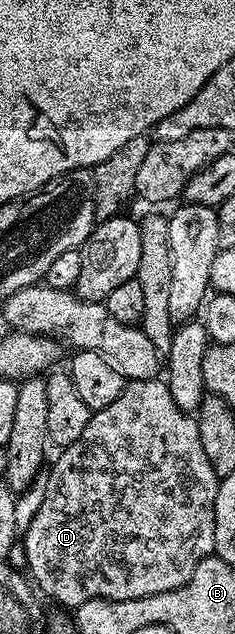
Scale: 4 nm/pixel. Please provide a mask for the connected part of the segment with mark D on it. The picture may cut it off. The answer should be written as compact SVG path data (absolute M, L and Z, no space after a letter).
M165 380L127 381L124 391L116 395L113 403L108 407L91 412L88 427L80 434L76 443L65 446L62 453L49 466L45 474L46 486L42 489L42 501L37 502L38 510L28 527L28 531L21 538L20 544L26 552L26 569L28 577L36 586L37 592L62 605L77 607L88 603L94 597L102 597L106 601L123 601L124 599L144 599L148 595L158 595L164 591L172 591L181 585L187 585L192 579L192 571L214 553L214 536L216 535L216 491L218 490L219 475L208 461L208 456L200 443L200 434L197 431L197 420L191 414L185 413L176 407L172 399L172 391L167 387Z

